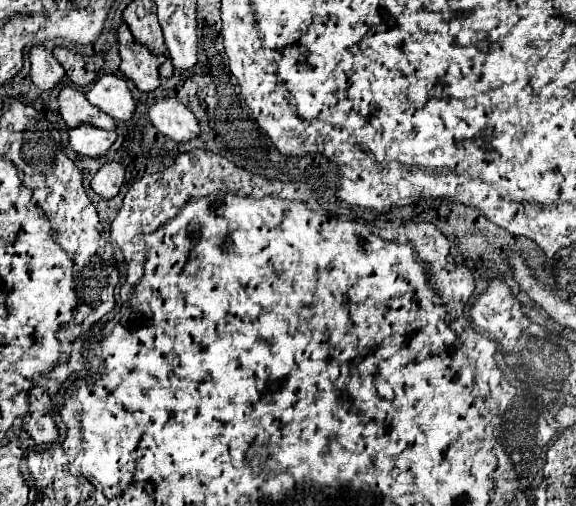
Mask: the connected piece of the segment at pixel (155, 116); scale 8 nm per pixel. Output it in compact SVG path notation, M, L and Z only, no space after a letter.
M176 97L156 99L148 111L152 125L166 137L182 143L194 139L200 133L194 113Z

